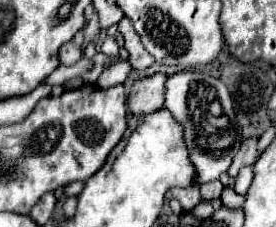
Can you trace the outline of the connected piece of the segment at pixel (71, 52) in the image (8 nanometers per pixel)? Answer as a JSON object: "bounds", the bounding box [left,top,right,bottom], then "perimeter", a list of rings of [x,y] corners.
{"bounds":[59,42,83,66],"perimeter":[[[67,42],[67,44],[63,44],[61,50],[59,50],[59,62],[65,64],[65,66],[73,66],[73,64],[77,64],[81,58],[83,58],[83,50],[81,50],[81,46],[77,46],[75,42]]]}

